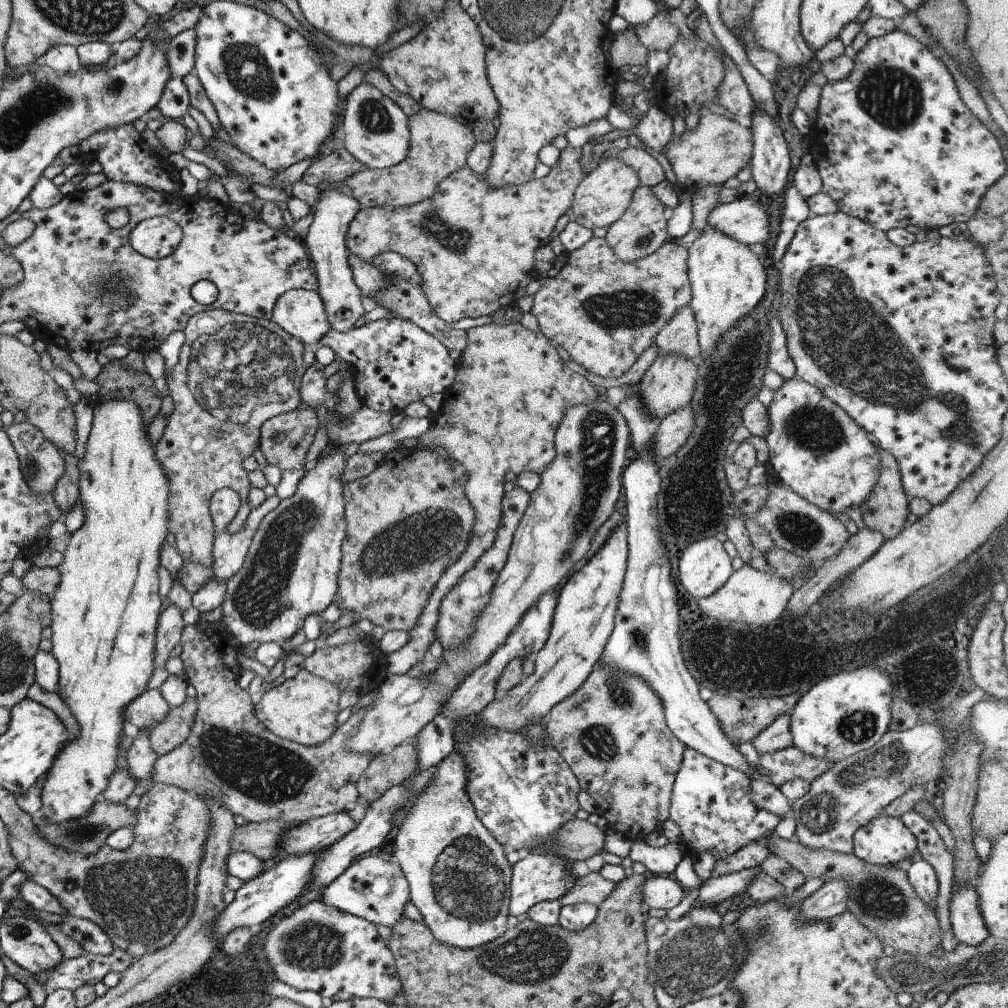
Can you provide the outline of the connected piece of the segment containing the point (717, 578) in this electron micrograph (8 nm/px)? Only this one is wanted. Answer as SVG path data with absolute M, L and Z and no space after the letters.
M715 537L701 538L689 544L677 564L679 584L693 598L713 594L731 573L730 558Z

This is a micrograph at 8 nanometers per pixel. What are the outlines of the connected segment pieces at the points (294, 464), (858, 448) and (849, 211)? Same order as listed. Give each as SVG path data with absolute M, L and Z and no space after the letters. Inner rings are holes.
M303 402L295 410L283 412L267 419L259 428L258 448L265 460L280 471L301 470L305 466L305 454L318 428L315 410Z
M797 376L783 381L774 392L766 410L769 418L769 434L764 440L769 450L769 466L777 474L783 486L804 498L809 504L840 518L843 518L847 508L859 507L861 502L865 502L879 474L876 443L866 431L857 426L852 418L849 418L829 398L823 396L815 386L811 386Z
M894 29L879 38L869 38L855 54L853 70L847 78L826 81L820 88L820 96L816 109L816 118L813 125L821 130L823 136L817 136L815 144L819 150L823 150L827 164L816 164L817 172L821 181L820 192L826 194L837 204L837 211L843 214L857 217L859 220L876 227L881 232L893 229L904 229L905 226L918 226L918 228L931 229L941 228L948 224L966 223L979 212L979 202L983 194L987 192L996 180L999 180L1006 172L1007 166L1000 144L997 139L971 114L971 111L963 104L957 86L943 62L934 53L929 52L916 38Z

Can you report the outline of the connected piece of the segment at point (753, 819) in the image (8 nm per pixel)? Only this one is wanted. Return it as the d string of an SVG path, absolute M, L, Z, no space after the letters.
M684 747L679 770L674 776L668 810L668 819L680 831L677 844L683 855L695 856L708 851L717 862L750 842L774 834L775 826L782 818L757 808L751 802L749 781L740 770Z

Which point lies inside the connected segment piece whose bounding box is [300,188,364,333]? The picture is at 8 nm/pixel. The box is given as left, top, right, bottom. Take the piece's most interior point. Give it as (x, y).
(324, 241)

